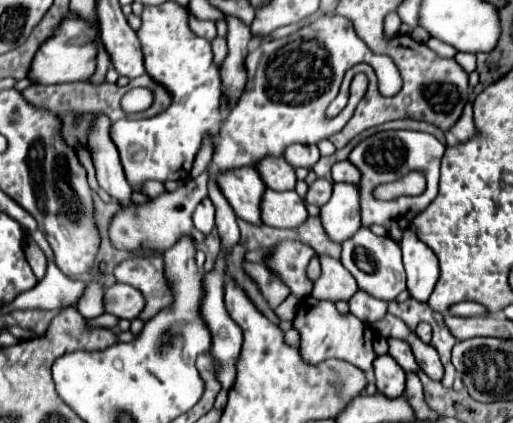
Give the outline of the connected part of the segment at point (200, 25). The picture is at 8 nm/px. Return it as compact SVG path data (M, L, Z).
M188 16L188 24L190 24L190 30L192 32L204 32L204 38L206 40L214 40L214 36L216 36L216 26L214 26L214 22L210 22L210 20L198 20L196 16Z

